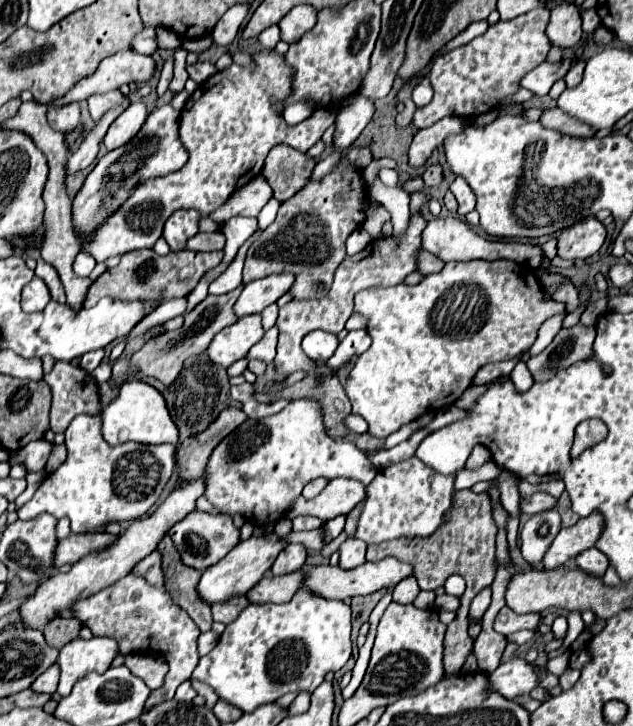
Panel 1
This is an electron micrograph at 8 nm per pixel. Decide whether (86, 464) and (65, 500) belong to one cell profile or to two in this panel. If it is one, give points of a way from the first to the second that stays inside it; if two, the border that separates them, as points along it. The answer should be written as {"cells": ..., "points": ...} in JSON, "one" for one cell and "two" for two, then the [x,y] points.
{"cells":"one","points":[[69,498]]}

